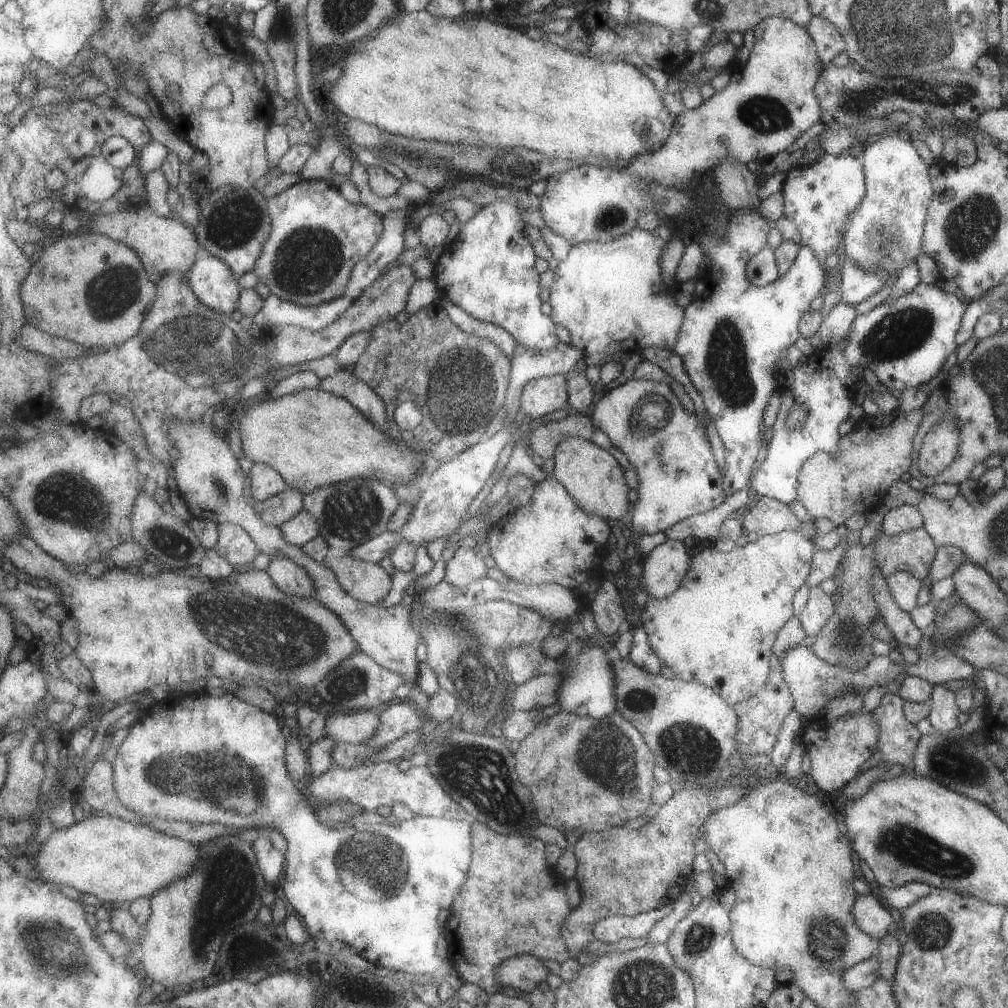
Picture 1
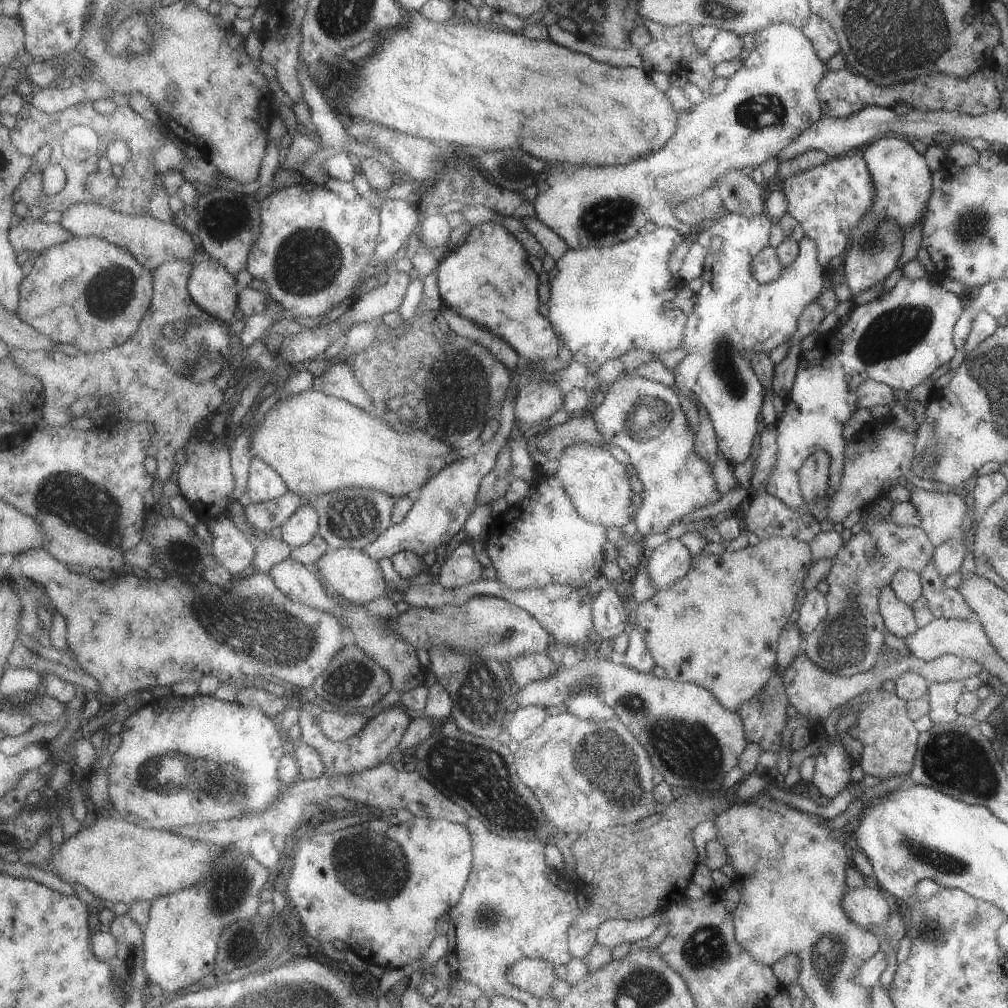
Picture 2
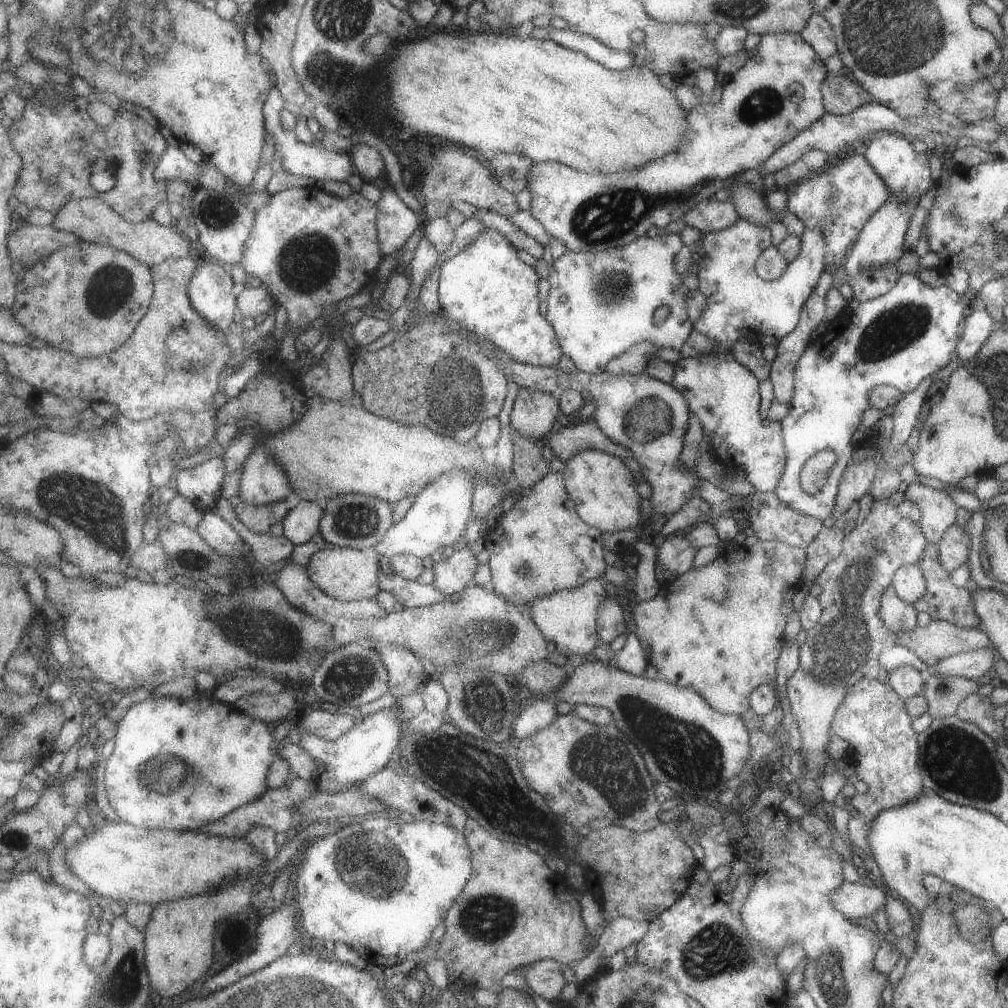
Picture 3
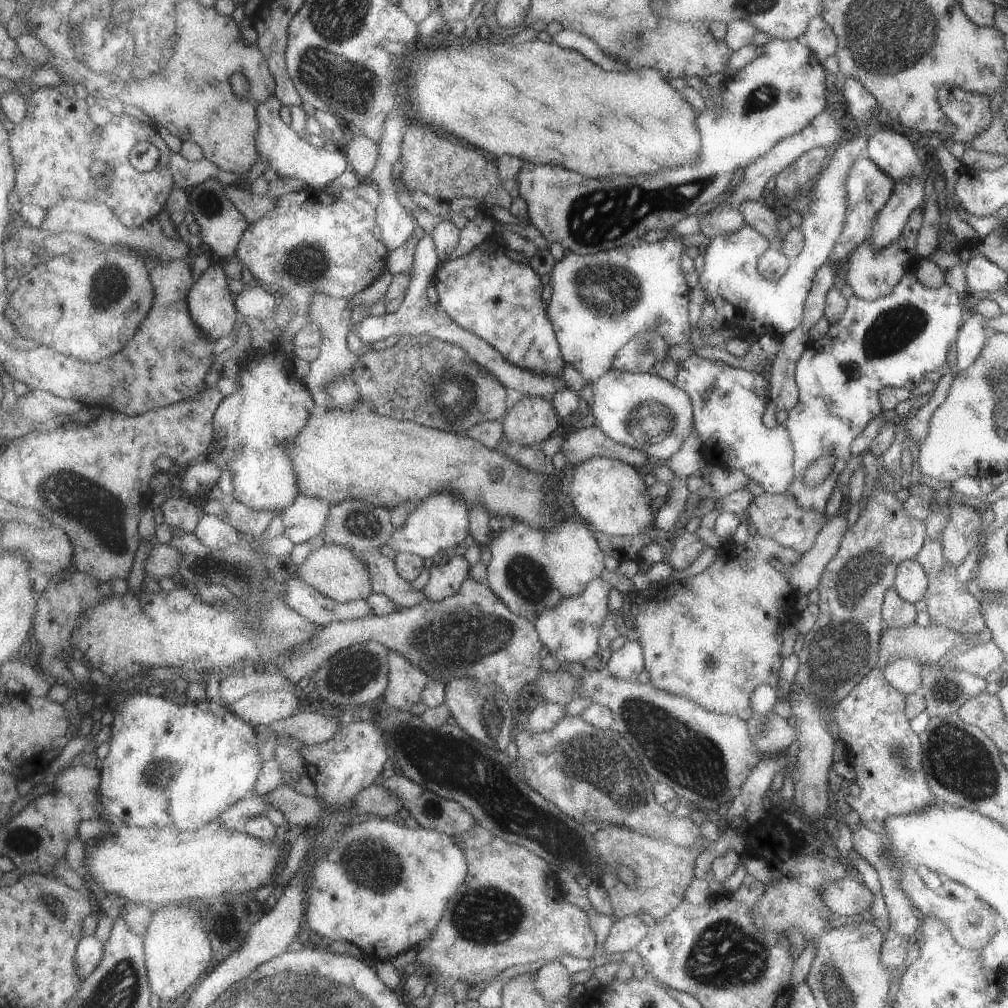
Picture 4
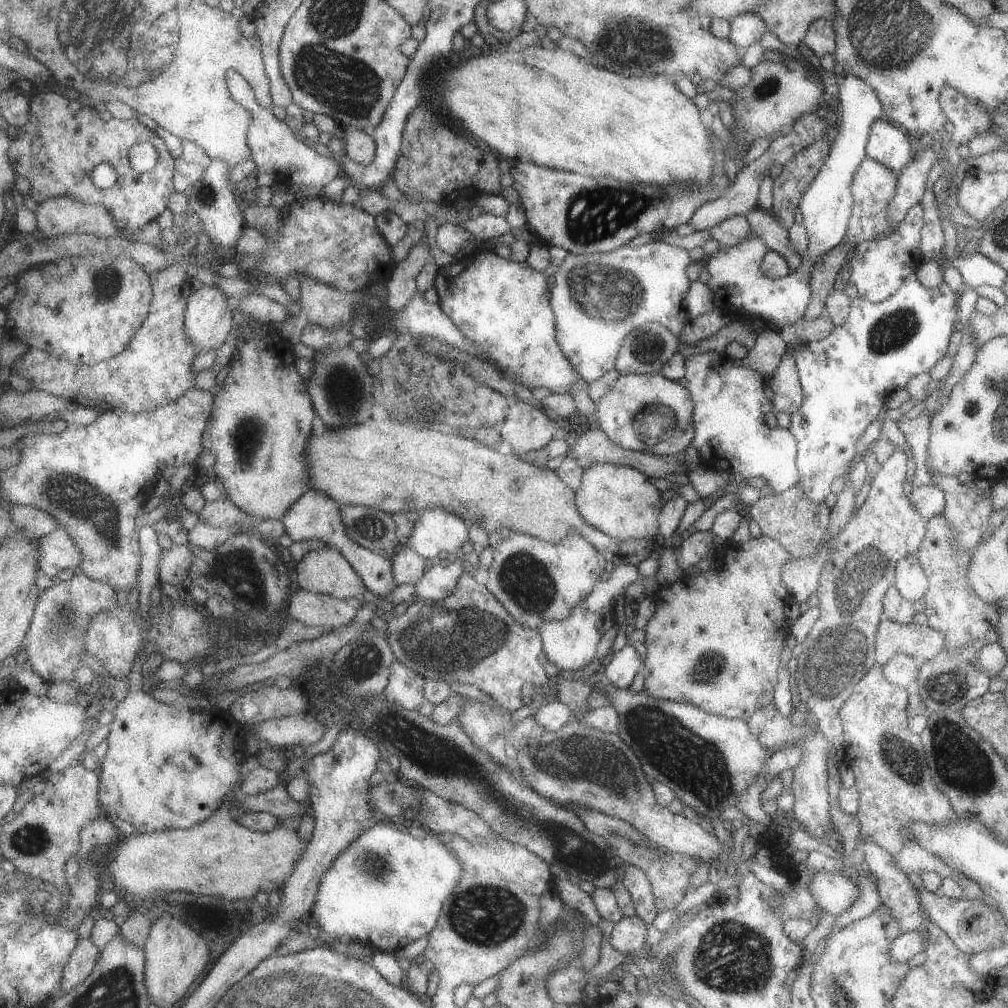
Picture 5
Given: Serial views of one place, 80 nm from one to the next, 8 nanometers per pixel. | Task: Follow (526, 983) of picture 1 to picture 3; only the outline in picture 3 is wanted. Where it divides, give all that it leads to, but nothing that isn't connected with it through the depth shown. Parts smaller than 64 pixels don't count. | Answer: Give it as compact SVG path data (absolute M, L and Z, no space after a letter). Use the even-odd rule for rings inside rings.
M545 959L525 967L517 974L525 978L529 991L551 1004L559 1001L563 988L567 986L567 980L563 976L564 965L555 959Z

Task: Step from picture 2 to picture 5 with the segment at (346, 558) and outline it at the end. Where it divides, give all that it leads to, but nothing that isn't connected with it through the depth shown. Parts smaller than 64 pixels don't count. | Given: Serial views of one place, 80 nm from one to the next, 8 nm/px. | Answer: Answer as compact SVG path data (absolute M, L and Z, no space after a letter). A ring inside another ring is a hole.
M326 546L307 554L295 564L299 586L339 599L362 599L367 584L337 550Z

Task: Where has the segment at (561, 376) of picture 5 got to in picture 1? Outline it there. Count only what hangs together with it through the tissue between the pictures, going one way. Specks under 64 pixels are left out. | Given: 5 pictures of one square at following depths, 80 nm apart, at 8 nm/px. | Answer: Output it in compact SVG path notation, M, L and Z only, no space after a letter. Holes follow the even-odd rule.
M499 201L482 207L477 216L461 225L455 240L446 246L433 267L441 295L479 320L503 328L530 350L554 349L559 344L557 326L541 306L546 299L535 266L534 246L525 238L524 211L515 203Z

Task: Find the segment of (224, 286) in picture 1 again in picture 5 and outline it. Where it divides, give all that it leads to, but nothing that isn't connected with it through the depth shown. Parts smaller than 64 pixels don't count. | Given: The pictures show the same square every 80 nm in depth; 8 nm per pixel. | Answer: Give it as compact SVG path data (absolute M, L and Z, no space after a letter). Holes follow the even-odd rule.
M214 284L204 285L192 293L188 301L185 327L192 346L197 346L197 352L217 350L227 342L233 330L235 311Z

